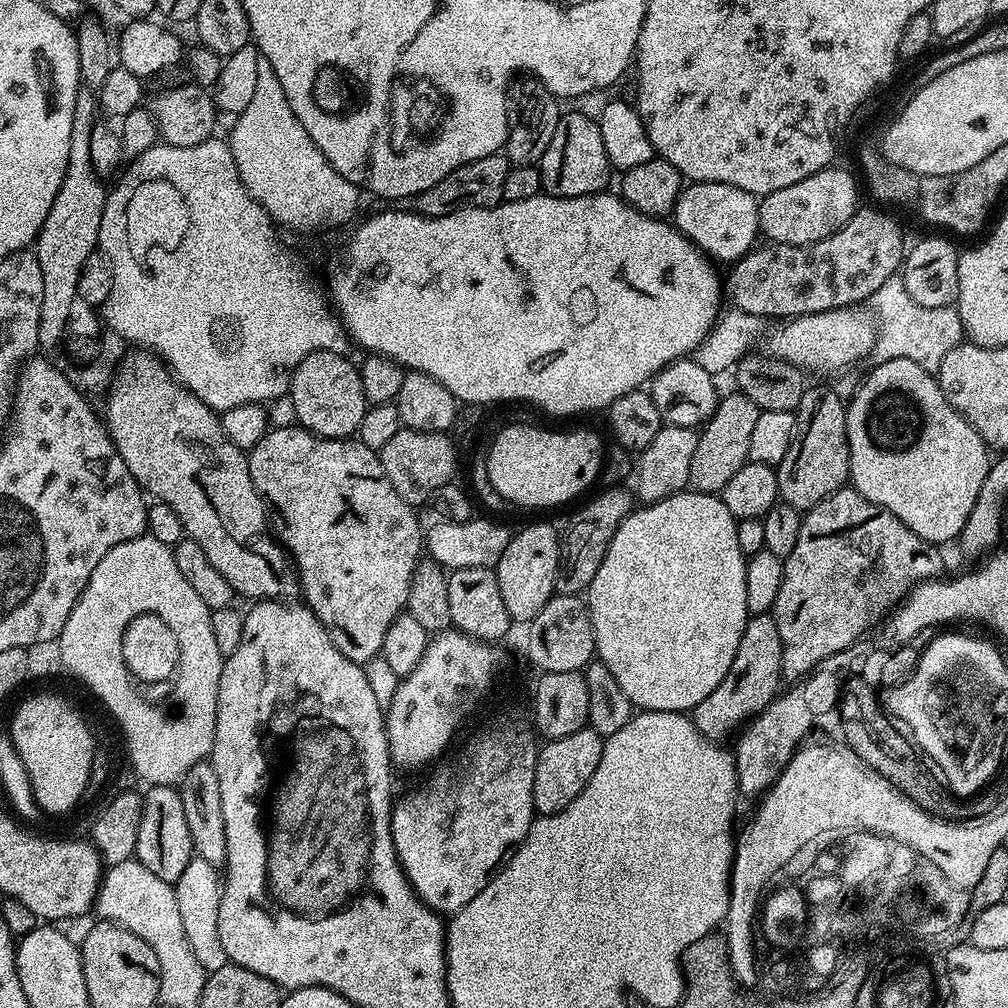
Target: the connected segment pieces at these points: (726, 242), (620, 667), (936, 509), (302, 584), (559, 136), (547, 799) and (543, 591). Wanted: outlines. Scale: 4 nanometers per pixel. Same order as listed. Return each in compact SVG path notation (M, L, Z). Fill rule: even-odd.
M692 182L681 191L674 209L676 229L713 261L735 262L751 252L761 235L757 197L722 182Z
M685 490L670 498L660 500L656 504L637 507L618 526L610 546L606 550L606 558L602 558L602 566L598 574L594 574L594 582L590 582L586 593L588 613L592 615L592 629L596 635L598 658L614 674L614 682L622 686L622 694L630 698L637 709L645 712L682 712L691 713L692 709L702 702L726 678L730 666L736 657L738 646L742 642L744 627L748 625L750 613L746 606L746 557L738 550L738 521L730 514L719 495L695 490Z
M894 358L893 360L881 360L875 367L876 369L861 382L860 389L853 394L852 400L850 396L846 404L848 409L846 414L848 475L851 487L862 493L870 502L890 510L890 514L894 514L894 518L910 526L910 530L914 530L918 538L937 546L944 546L947 540L955 541L959 537L960 531L966 526L966 518L970 518L970 510L974 510L974 502L978 502L978 490L982 490L982 482L986 482L986 474L990 467L990 459L988 460L990 449L978 434L978 430L974 430L974 426L970 426L970 422L966 422L966 418L958 414L958 410L954 410L954 406L950 406L946 394L942 394L939 379L933 373L922 370L918 362L910 362L910 358Z
M299 426L291 427L273 427L250 449L247 453L250 478L270 513L270 524L279 543L286 549L298 573L298 588L302 596L304 592L303 603L311 608L316 617L320 619L326 634L330 634L334 646L342 650L346 658L350 658L355 664L364 666L367 665L367 660L377 659L380 656L386 630L390 630L394 618L398 618L401 612L407 609L414 570L422 559L422 528L420 532L420 520L416 517L417 509L407 504L402 498L398 498L398 490L390 486L390 478L386 478L386 470L382 466L377 449L368 448L359 438L328 440L324 436L316 436Z
M565 111L558 122L558 130L554 130L554 138L550 138L550 146L546 146L546 154L542 154L538 167L540 186L547 195L574 198L605 191L609 187L610 165L606 158L606 146L602 146L599 123L593 117L591 120L580 112Z
M585 727L574 734L566 734L566 738L548 740L539 749L534 770L534 806L541 816L558 814L558 810L566 810L578 794L590 782L590 774L598 770L598 762L602 762L602 750L605 737L599 736L594 729Z
M528 524L521 532L512 532L506 550L502 550L502 558L498 558L494 569L498 578L498 590L502 590L502 603L506 606L506 614L517 625L531 624L538 610L550 602L556 592L556 575L560 569L561 533L552 524Z

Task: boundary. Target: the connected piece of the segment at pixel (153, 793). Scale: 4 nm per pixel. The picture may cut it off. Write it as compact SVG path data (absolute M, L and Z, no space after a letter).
M154 784L143 793L144 809L142 822L138 826L138 842L135 859L142 866L162 878L166 883L175 885L183 870L194 857L190 826L186 826L186 810L182 806L179 791L170 784Z

